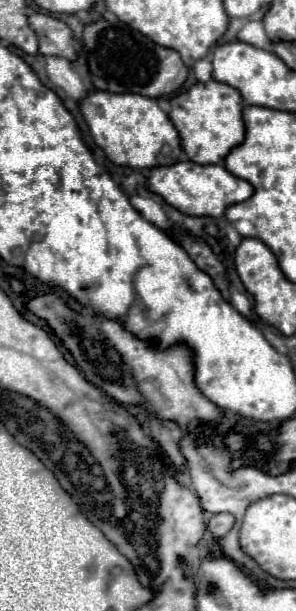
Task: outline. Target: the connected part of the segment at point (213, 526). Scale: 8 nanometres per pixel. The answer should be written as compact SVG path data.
M216 514L208 520L208 530L214 538L224 536L228 532L228 526L234 526L234 516L232 514Z

